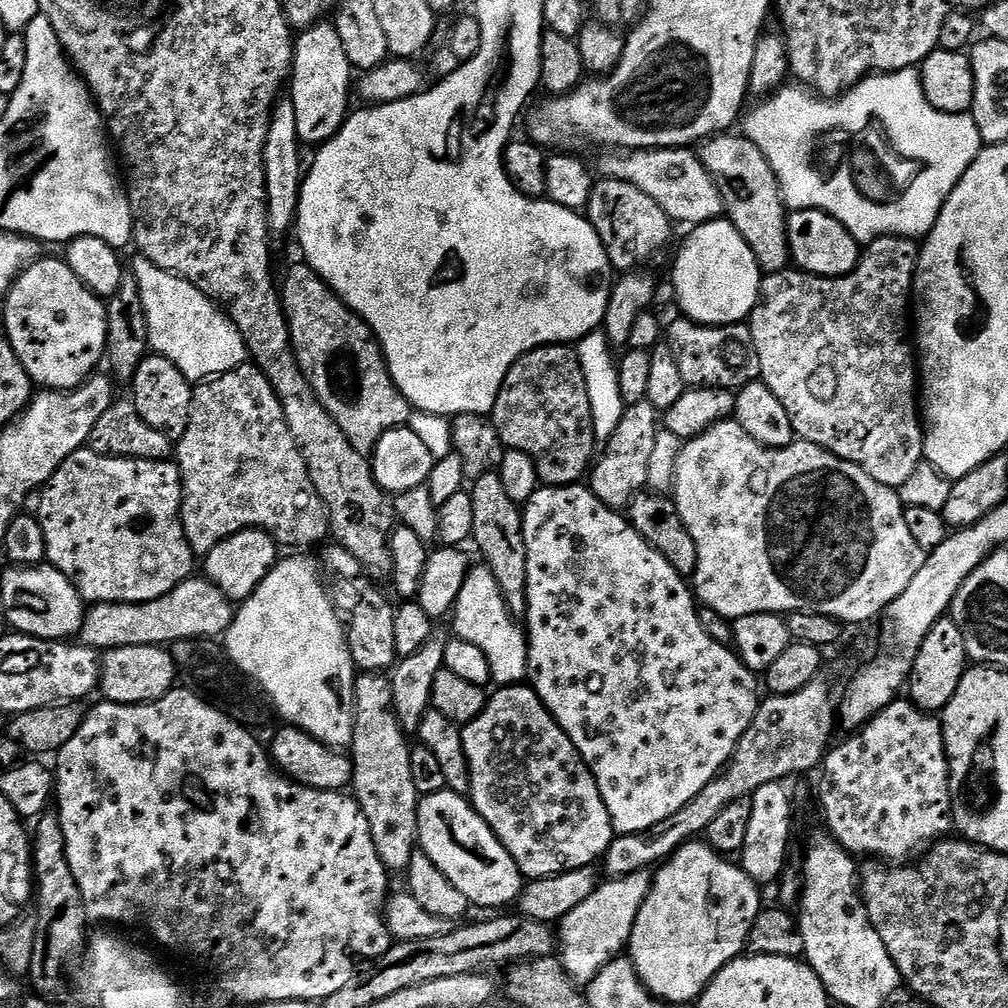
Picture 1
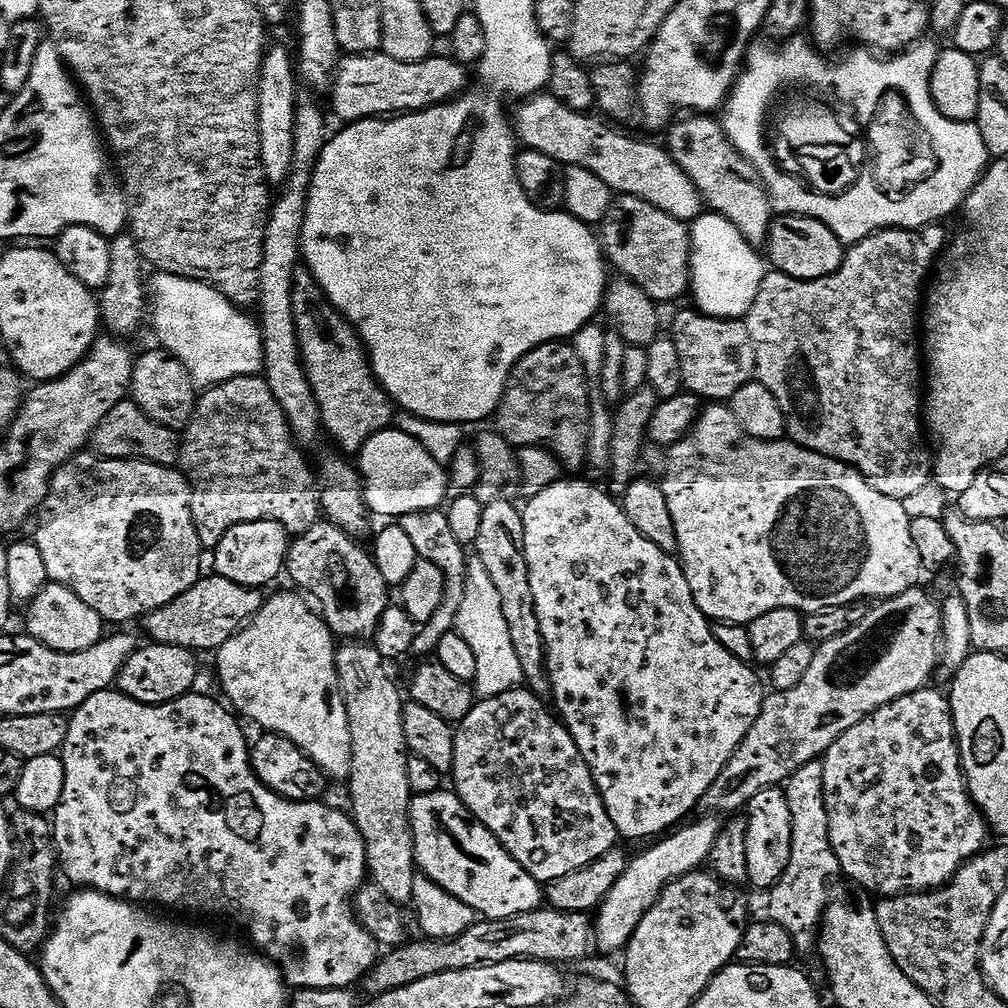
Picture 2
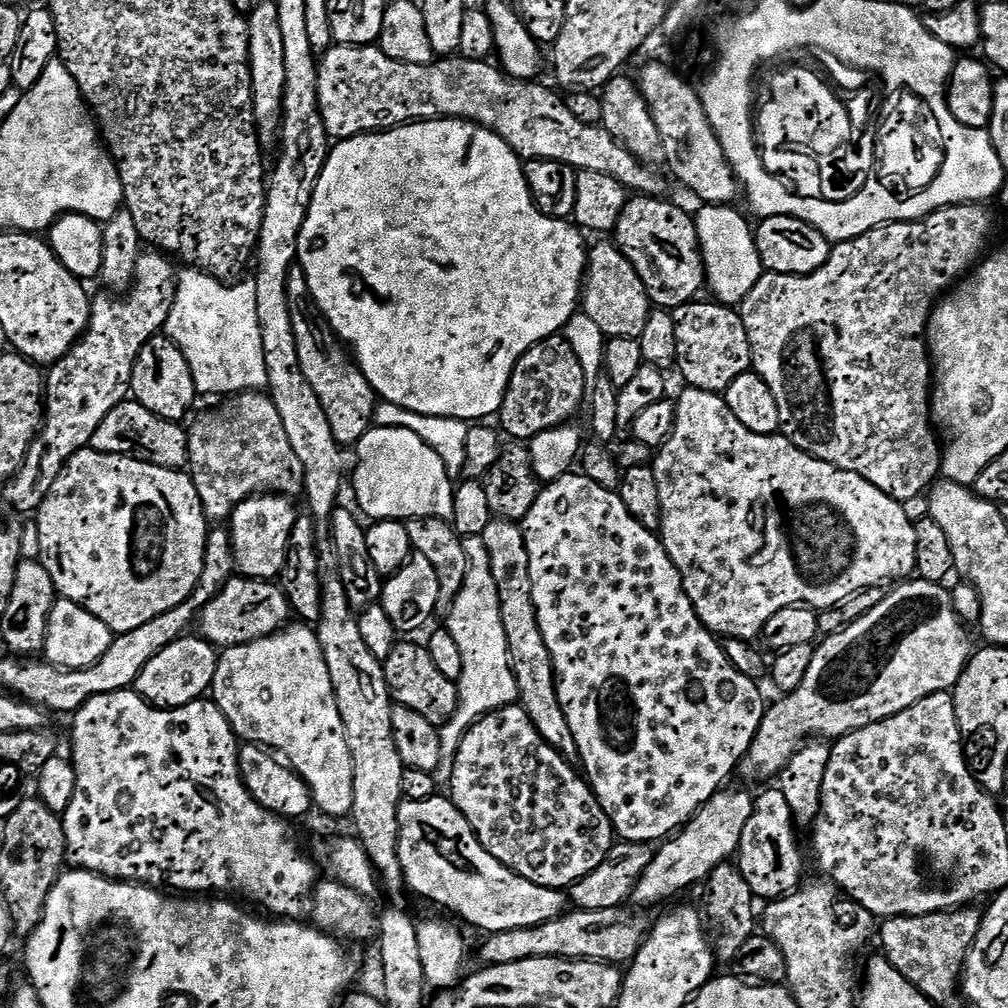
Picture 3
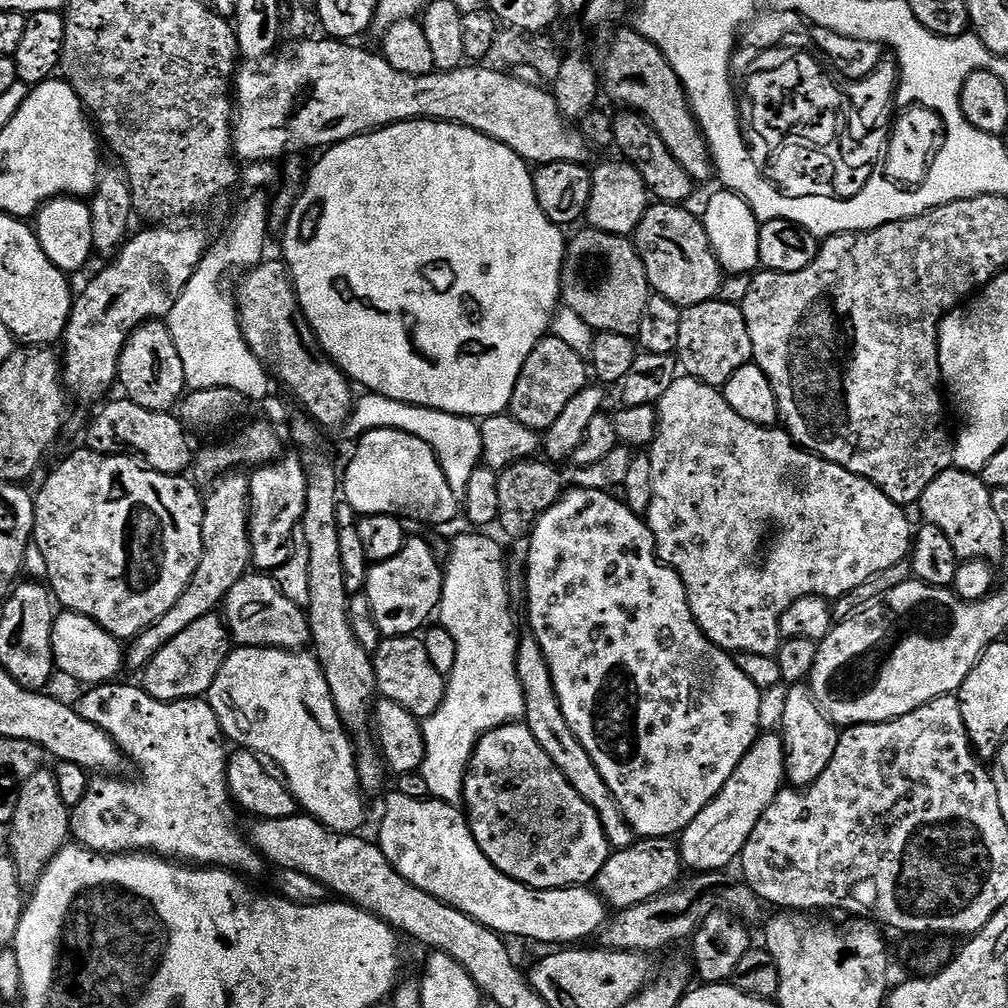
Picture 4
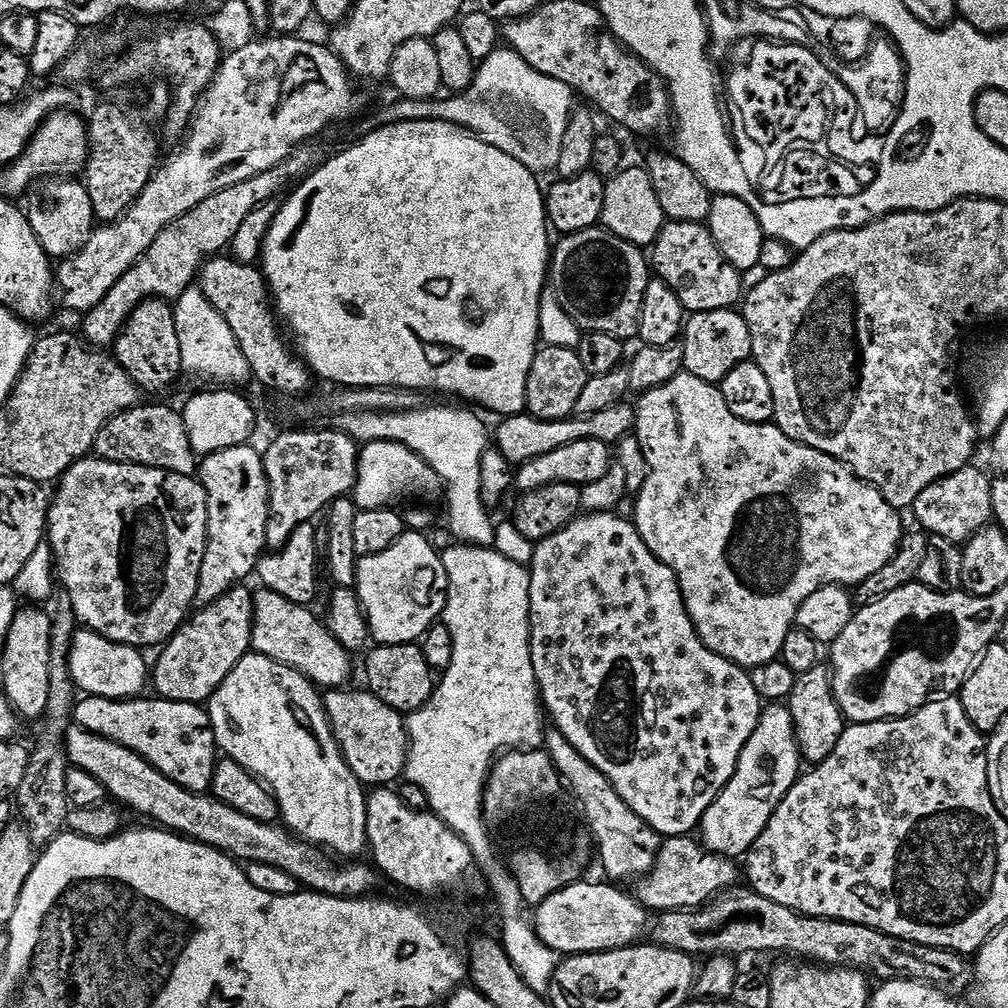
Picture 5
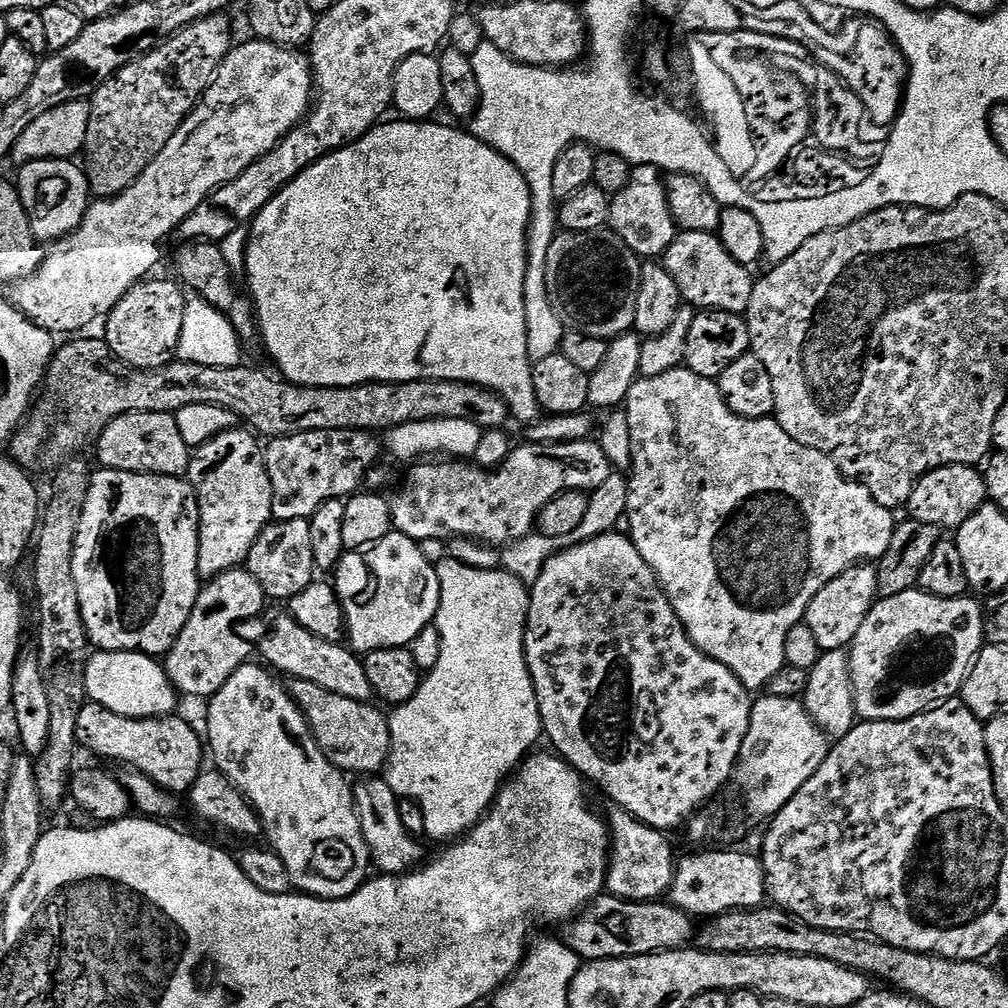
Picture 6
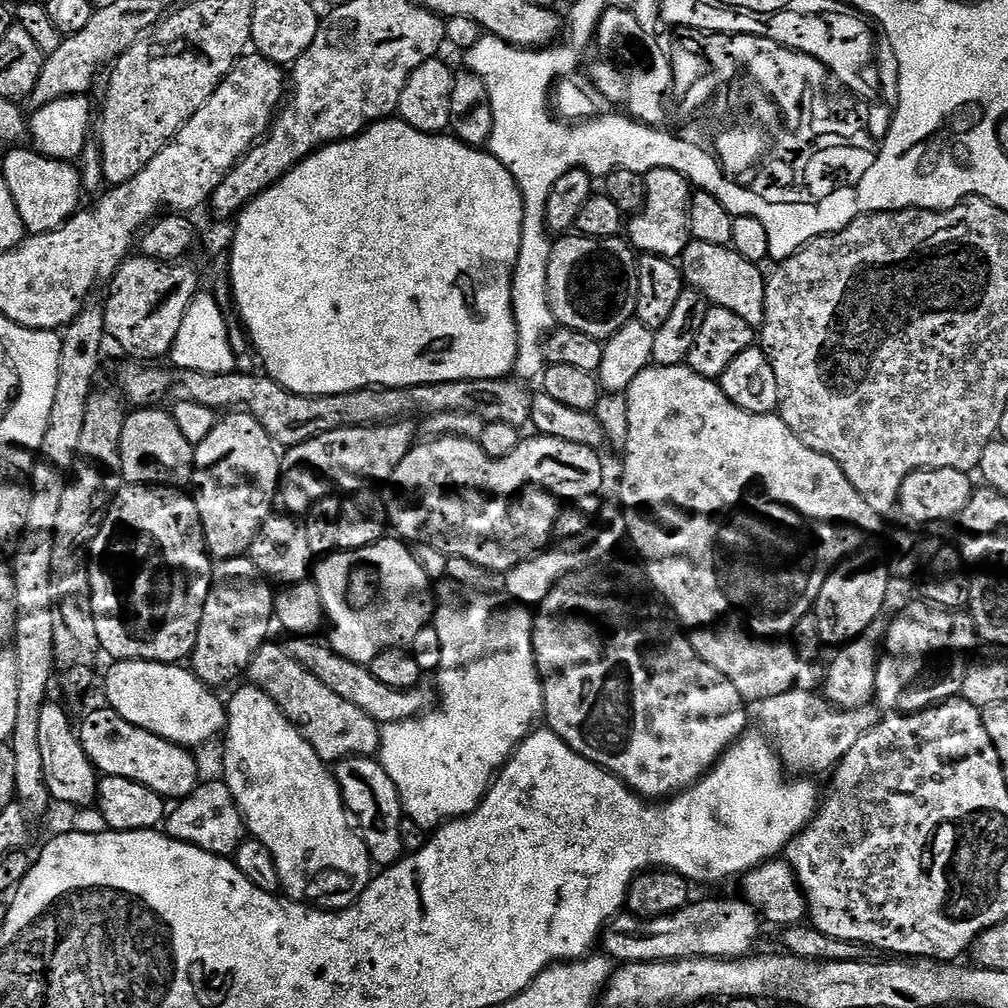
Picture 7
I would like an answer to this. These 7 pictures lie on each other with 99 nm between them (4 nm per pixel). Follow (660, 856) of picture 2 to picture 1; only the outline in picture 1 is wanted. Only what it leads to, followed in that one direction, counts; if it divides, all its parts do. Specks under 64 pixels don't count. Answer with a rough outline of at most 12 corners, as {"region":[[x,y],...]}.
{"region":[[651,871],[607,879],[559,921],[584,986],[627,949]]}

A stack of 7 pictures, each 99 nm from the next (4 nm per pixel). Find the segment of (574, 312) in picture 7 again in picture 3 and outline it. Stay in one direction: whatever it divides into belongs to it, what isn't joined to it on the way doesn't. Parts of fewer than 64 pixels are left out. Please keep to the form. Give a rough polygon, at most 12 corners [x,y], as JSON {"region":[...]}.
{"region":[[615,243],[591,245],[582,312],[635,340],[654,310]]}

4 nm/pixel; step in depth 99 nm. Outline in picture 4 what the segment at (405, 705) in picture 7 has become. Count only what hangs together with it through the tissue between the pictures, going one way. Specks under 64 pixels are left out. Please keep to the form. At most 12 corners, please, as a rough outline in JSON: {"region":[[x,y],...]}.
{"region":[[268,574],[243,576],[222,605],[245,648],[304,650],[307,611]]}

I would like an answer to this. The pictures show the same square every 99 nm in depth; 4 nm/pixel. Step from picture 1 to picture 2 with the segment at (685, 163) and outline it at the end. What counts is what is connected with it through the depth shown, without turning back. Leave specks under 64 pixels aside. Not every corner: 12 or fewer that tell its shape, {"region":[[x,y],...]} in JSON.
{"region":[[551,94],[514,112],[524,148],[691,222],[706,205],[667,147]]}

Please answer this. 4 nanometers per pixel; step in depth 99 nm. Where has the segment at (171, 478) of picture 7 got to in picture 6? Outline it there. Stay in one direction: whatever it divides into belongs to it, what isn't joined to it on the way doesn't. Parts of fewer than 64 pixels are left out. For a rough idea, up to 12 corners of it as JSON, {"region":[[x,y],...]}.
{"region":[[131,412],[98,437],[104,468],[183,477],[170,412]]}

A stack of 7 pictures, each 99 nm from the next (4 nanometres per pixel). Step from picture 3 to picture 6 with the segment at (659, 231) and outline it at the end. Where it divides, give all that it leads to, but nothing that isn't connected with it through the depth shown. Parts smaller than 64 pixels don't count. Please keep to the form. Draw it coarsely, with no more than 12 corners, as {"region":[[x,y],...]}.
{"region":[[677,231],[662,263],[681,301],[747,313],[754,276],[711,232]]}

